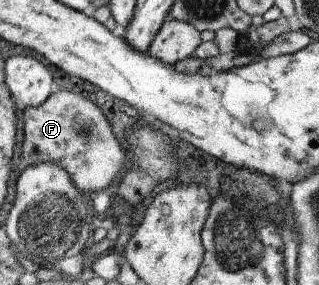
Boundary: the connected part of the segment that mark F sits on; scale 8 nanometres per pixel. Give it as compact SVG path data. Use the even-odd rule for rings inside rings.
M57 91L48 97L39 108L29 108L24 112L22 157L27 165L39 162L51 162L61 165L71 176L71 183L77 190L86 195L95 195L96 192L113 187L113 181L117 175L123 175L121 169L126 162L126 149L122 147L118 139L115 139L107 119L103 117L101 109L91 103L89 99L69 93L69 91Z

